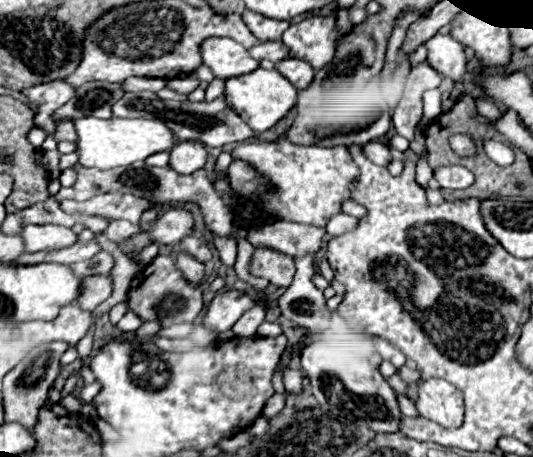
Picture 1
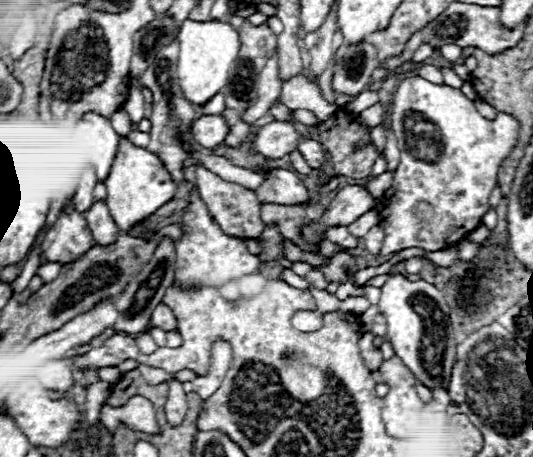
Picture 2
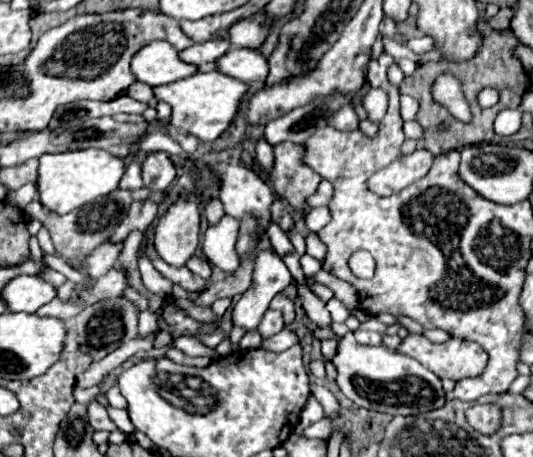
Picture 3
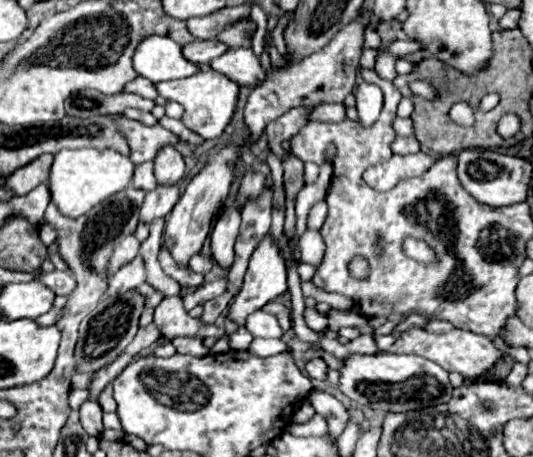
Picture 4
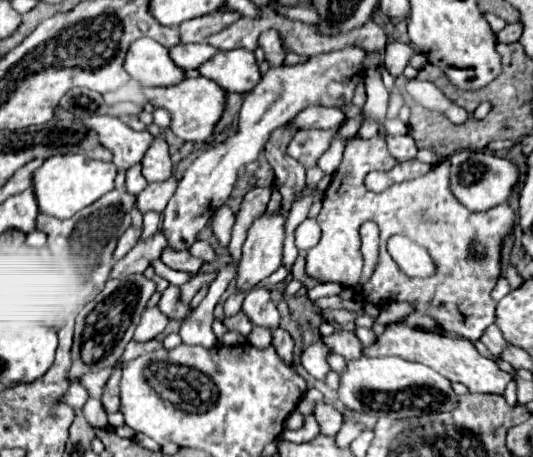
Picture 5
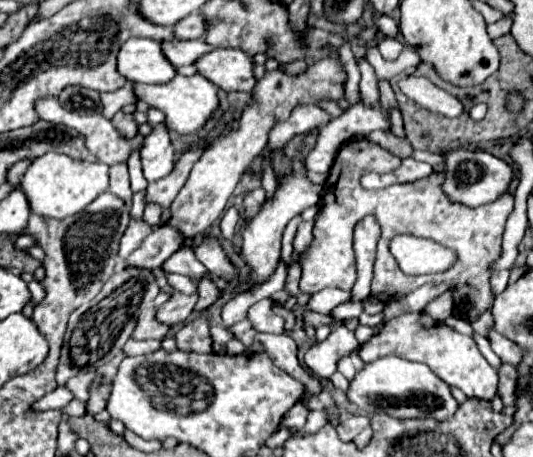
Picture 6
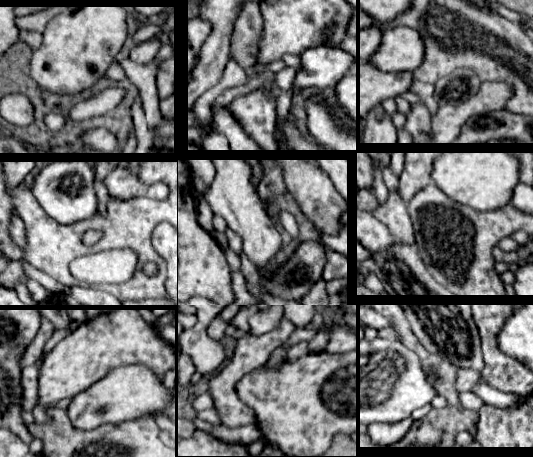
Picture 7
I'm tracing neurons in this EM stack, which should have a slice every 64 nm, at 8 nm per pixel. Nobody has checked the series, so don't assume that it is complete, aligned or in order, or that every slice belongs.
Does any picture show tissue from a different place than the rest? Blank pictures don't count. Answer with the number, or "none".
none

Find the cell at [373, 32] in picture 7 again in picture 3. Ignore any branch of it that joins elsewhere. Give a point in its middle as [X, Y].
[207, 52]

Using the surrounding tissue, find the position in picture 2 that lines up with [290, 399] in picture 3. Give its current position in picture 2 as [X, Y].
[437, 234]

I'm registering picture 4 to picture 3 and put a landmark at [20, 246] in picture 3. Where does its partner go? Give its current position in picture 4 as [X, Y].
[35, 250]

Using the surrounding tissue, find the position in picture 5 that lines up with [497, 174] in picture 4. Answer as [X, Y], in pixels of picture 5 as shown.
[490, 174]

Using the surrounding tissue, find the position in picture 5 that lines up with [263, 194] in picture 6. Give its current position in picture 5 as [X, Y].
[266, 192]

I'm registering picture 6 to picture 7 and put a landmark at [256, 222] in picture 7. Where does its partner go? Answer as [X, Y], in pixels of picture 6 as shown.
[267, 215]

